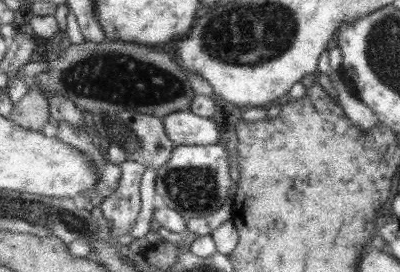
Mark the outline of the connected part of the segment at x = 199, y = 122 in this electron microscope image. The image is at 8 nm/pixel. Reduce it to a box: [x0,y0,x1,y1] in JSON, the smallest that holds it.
[164,111,221,145]

